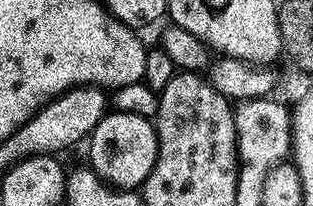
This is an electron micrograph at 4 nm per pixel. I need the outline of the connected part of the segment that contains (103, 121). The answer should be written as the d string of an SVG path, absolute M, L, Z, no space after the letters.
M114 109L101 117L93 133L88 137L87 145L90 158L88 161L92 169L106 182L119 188L137 188L145 181L156 162L157 131L150 119L126 110Z

